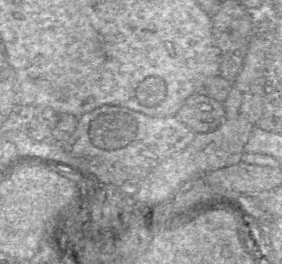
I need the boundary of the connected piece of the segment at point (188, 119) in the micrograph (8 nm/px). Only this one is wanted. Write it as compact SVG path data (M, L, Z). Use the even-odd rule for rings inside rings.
M199 91L185 100L175 116L194 133L206 133L220 126L225 109L221 102Z

